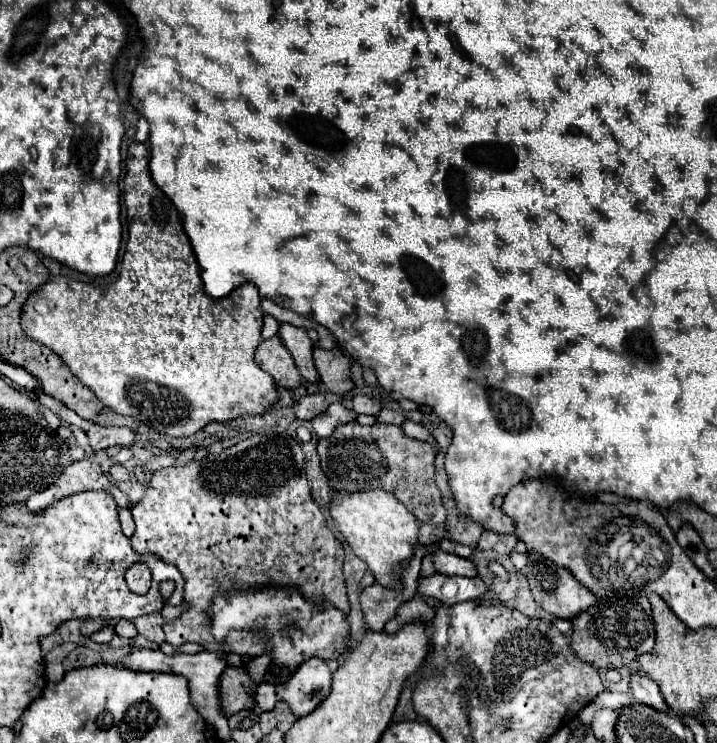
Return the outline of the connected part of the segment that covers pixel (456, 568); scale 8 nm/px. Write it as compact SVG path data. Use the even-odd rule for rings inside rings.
M436 551L432 555L432 565L436 573L442 575L460 575L460 577L476 577L476 567L458 555L452 553L444 553L444 551Z

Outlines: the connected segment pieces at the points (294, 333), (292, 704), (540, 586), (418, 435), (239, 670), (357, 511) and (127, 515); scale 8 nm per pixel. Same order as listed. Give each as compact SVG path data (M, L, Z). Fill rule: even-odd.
M282 323L278 335L282 337L284 345L286 345L288 351L292 353L300 375L302 375L308 383L318 385L318 383L320 383L320 375L318 375L318 371L316 371L316 367L314 367L314 359L312 359L312 349L314 349L314 345L312 345L310 337L306 335L306 331L304 331L304 329L298 329L298 327L294 327L294 325Z
M318 657L308 659L300 669L282 685L276 687L276 695L290 707L296 717L312 713L330 693L332 669Z
M528 551L526 577L528 577L530 591L532 591L534 599L536 599L536 603L544 611L548 611L548 613L552 613L552 615L556 615L560 619L572 619L578 611L584 611L586 607L590 607L596 601L596 597L582 583L578 583L574 579L574 575L566 567L560 567L550 559L544 559L536 551Z
M406 421L406 423L402 425L402 429L404 429L404 433L406 433L408 437L418 439L418 441L426 441L426 443L430 443L430 445L436 449L436 441L434 441L434 437L430 435L430 431L428 431L424 425L414 423L414 421Z
M226 667L220 675L220 705L222 713L226 717L238 713L244 707L252 707L254 699L250 697L250 691L256 689L256 685L250 681L248 671L244 667Z
M372 489L360 493L348 493L348 491L332 493L330 517L336 529L350 543L352 551L366 561L368 571L374 575L374 579L386 587L400 587L398 577L402 571L402 563L412 557L414 547L418 543L416 517L392 493L384 489Z
M120 509L120 523L122 523L124 535L126 535L126 537L132 537L136 525L134 525L134 517L132 517L130 509Z

